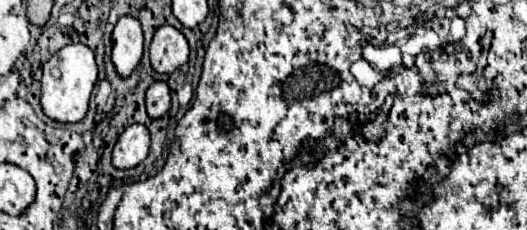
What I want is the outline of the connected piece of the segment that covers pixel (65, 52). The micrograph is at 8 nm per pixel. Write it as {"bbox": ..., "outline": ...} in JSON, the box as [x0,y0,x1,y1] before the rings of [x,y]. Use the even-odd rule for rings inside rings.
{"bbox":[40,45,98,123],"outline":[[[66,45],[58,53],[52,55],[50,61],[44,63],[44,75],[42,75],[42,95],[40,105],[42,111],[60,123],[78,123],[88,113],[88,101],[92,95],[92,89],[98,79],[98,67],[94,61],[94,53],[82,45]]]}

